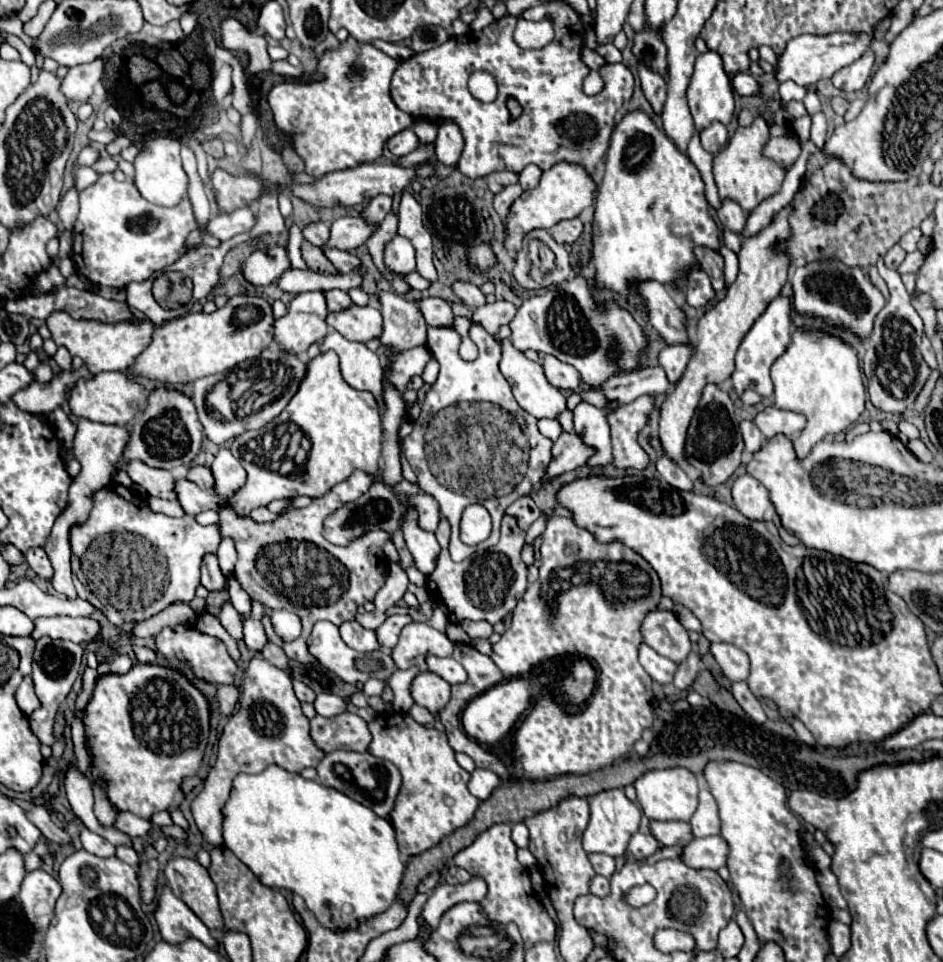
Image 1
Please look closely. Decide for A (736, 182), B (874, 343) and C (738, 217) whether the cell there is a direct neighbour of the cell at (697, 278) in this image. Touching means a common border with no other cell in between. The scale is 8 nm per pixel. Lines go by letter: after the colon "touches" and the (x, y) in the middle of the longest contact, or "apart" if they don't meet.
A: apart
B: apart
C: apart

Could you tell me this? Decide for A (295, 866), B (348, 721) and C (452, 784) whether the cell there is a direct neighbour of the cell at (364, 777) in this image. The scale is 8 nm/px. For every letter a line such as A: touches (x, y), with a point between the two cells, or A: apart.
A: touches (353, 799)
B: touches (346, 750)
C: touches (400, 776)

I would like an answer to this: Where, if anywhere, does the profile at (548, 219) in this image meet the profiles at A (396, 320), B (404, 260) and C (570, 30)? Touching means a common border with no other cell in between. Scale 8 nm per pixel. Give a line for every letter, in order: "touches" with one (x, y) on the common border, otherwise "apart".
A: apart
B: apart
C: touches (572, 162)

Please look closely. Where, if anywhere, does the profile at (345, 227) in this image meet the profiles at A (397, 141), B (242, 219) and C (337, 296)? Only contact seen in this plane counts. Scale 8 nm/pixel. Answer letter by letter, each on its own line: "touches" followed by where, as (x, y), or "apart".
A: apart
B: apart
C: apart

